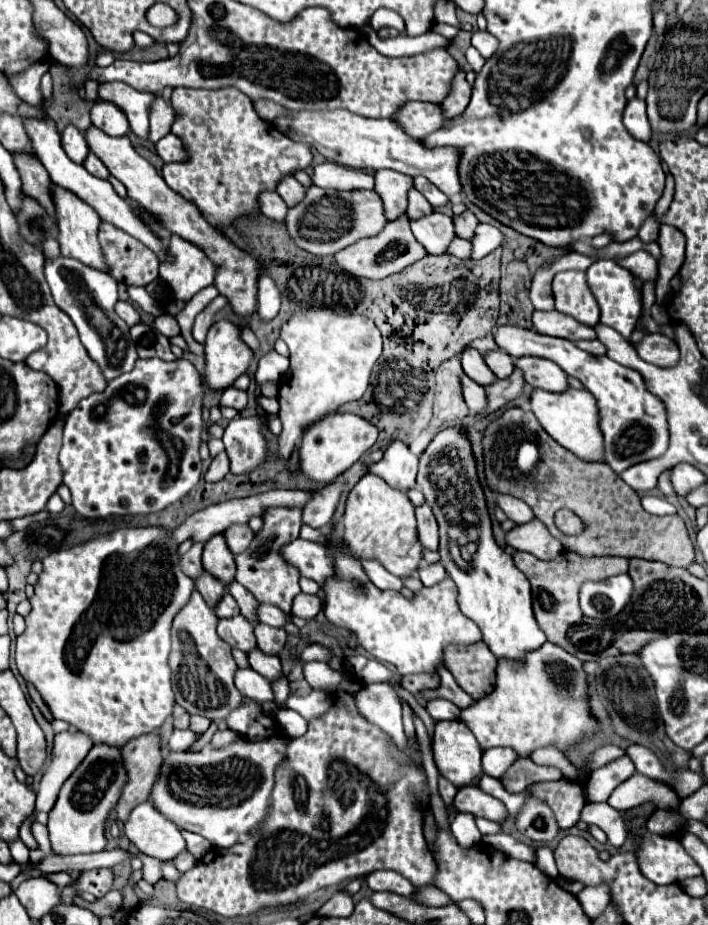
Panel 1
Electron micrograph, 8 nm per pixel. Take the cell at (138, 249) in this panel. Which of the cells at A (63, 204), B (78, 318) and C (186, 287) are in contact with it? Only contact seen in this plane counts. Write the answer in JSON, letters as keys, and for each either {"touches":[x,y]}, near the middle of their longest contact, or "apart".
{"A":{"touches":[101,247]},"B":{"touches":[113,277]},"C":{"touches":[158,267]}}

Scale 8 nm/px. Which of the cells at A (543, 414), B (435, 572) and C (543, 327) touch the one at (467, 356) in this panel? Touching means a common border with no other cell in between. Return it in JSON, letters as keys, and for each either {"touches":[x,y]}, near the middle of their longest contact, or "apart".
{"A":"apart","B":"apart","C":"apart"}

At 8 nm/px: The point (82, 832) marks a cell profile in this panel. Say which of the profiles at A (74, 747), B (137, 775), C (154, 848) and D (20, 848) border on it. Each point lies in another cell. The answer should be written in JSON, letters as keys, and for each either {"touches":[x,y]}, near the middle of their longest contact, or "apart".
{"A":{"touches":[68,777]},"B":{"touches":[126,778]},"C":"apart","D":"apart"}

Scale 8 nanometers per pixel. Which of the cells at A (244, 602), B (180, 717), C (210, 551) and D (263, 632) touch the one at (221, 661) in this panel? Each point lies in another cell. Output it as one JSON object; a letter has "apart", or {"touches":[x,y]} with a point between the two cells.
{"A":"apart","B":{"touches":[183,707]},"C":"apart","D":"apart"}

